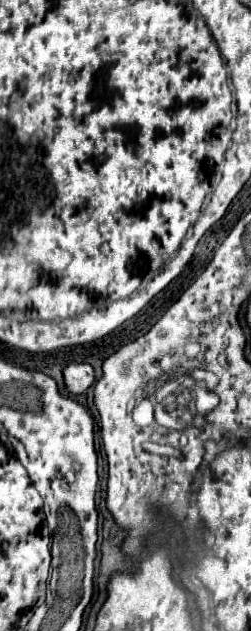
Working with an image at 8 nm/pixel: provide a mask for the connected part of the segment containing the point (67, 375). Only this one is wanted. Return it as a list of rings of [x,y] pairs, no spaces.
[[[69,364],[63,370],[65,388],[71,394],[83,394],[93,384],[93,380],[95,380],[95,374],[89,364]]]

